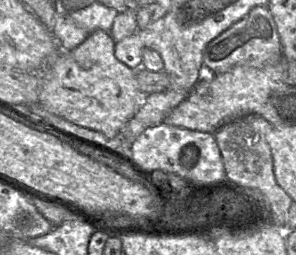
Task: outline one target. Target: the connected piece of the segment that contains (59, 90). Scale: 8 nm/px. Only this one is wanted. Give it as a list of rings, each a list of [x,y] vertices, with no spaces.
[[[95,30],[84,42],[72,50],[59,49],[55,61],[44,73],[39,85],[38,104],[48,112],[62,117],[74,124],[103,133],[108,138],[121,134],[126,124],[135,116],[144,104],[145,96],[136,80],[136,70],[127,67],[114,55],[115,42],[110,33]]]

